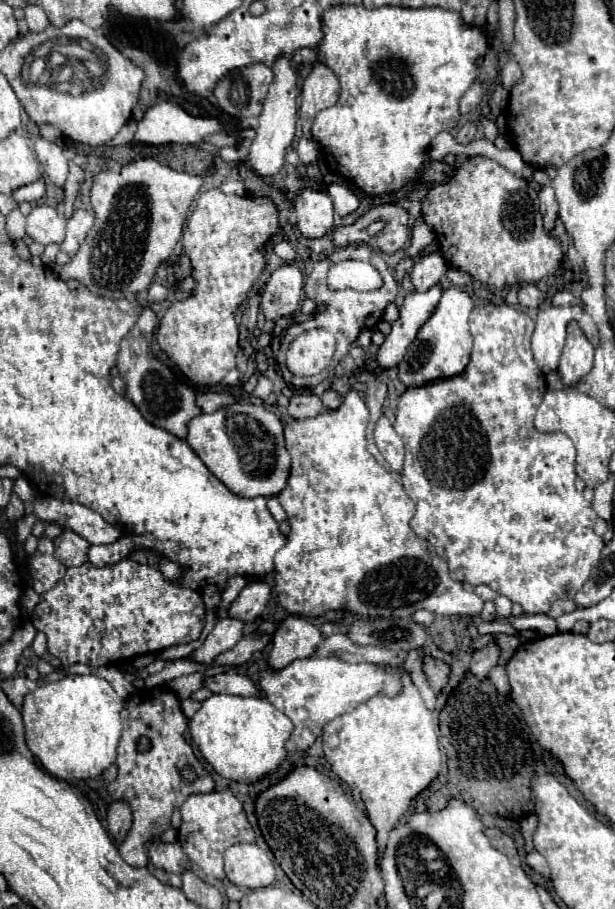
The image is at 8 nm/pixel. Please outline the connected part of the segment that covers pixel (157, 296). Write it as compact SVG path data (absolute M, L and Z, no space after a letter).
M154 282L154 284L148 288L148 300L150 300L150 302L162 302L162 300L166 300L166 296L168 296L168 288L164 288L164 286L158 284L158 282Z

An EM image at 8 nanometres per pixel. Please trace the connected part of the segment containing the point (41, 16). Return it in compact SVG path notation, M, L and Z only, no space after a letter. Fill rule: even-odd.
M28 4L24 8L24 14L26 14L26 22L28 22L30 32L42 32L50 24L46 12L40 6L36 6L36 4Z

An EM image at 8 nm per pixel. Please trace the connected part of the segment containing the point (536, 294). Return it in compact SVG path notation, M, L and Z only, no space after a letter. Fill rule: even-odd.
M526 284L518 290L518 300L524 308L536 308L536 304L544 304L546 294L540 292L536 284Z

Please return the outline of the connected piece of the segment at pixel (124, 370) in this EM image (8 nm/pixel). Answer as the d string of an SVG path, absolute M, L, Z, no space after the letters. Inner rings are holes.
M144 308L140 320L128 332L122 344L122 352L118 354L116 366L126 384L126 398L140 410L144 420L150 422L152 426L168 430L178 438L186 438L188 422L202 410L196 406L196 390L188 386L182 378L176 378L174 372L152 354L150 340L154 338L154 324L156 314L150 308Z

